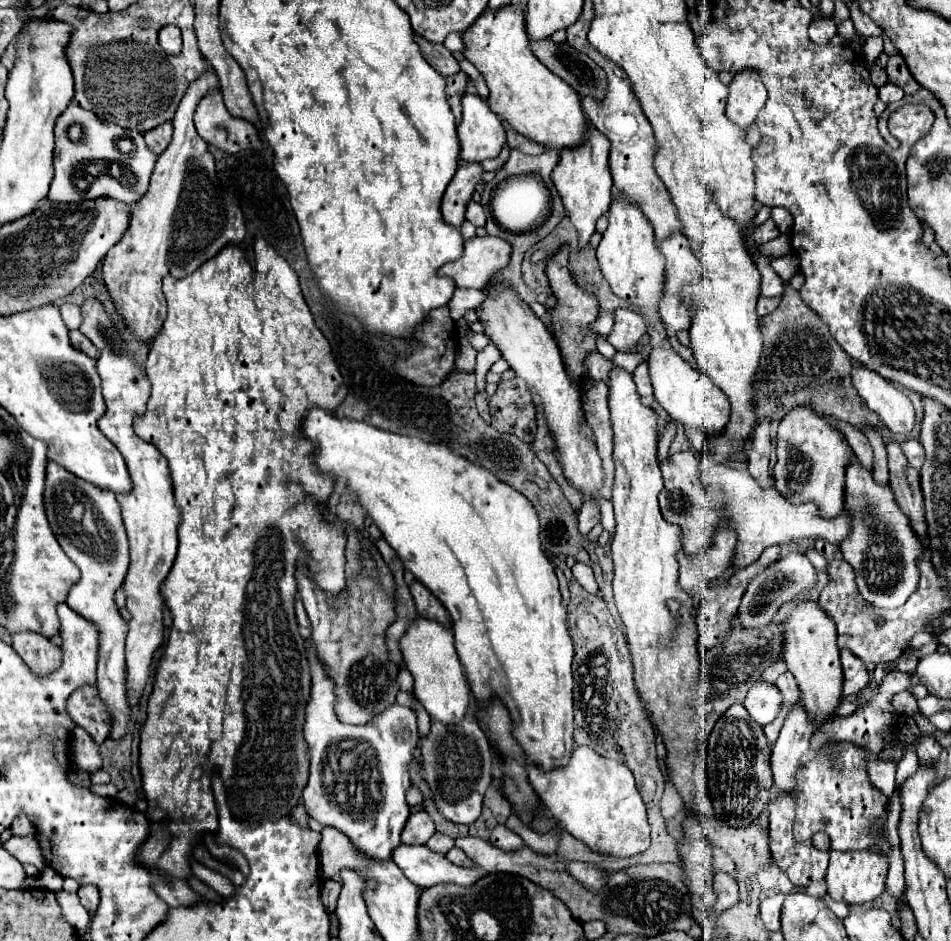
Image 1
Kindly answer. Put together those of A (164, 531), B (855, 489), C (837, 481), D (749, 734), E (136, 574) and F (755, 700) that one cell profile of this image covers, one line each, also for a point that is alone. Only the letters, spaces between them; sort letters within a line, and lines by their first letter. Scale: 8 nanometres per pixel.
A E
B
C
D
F

